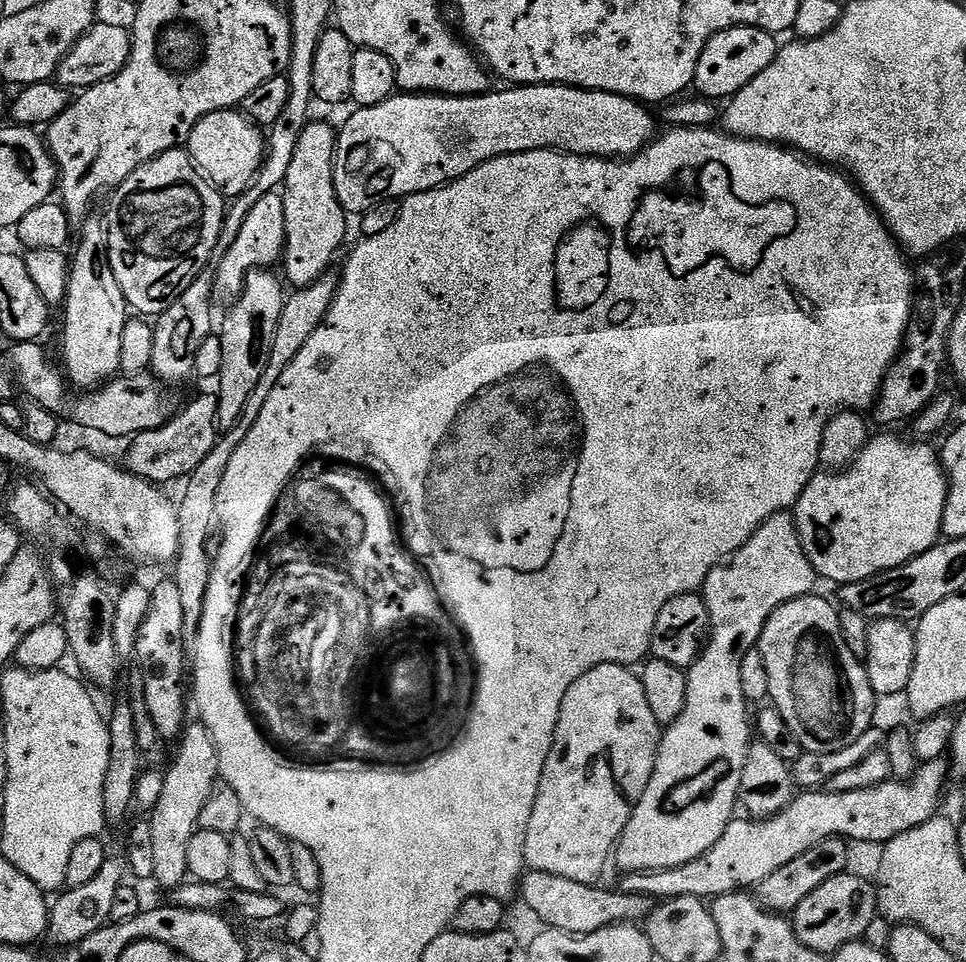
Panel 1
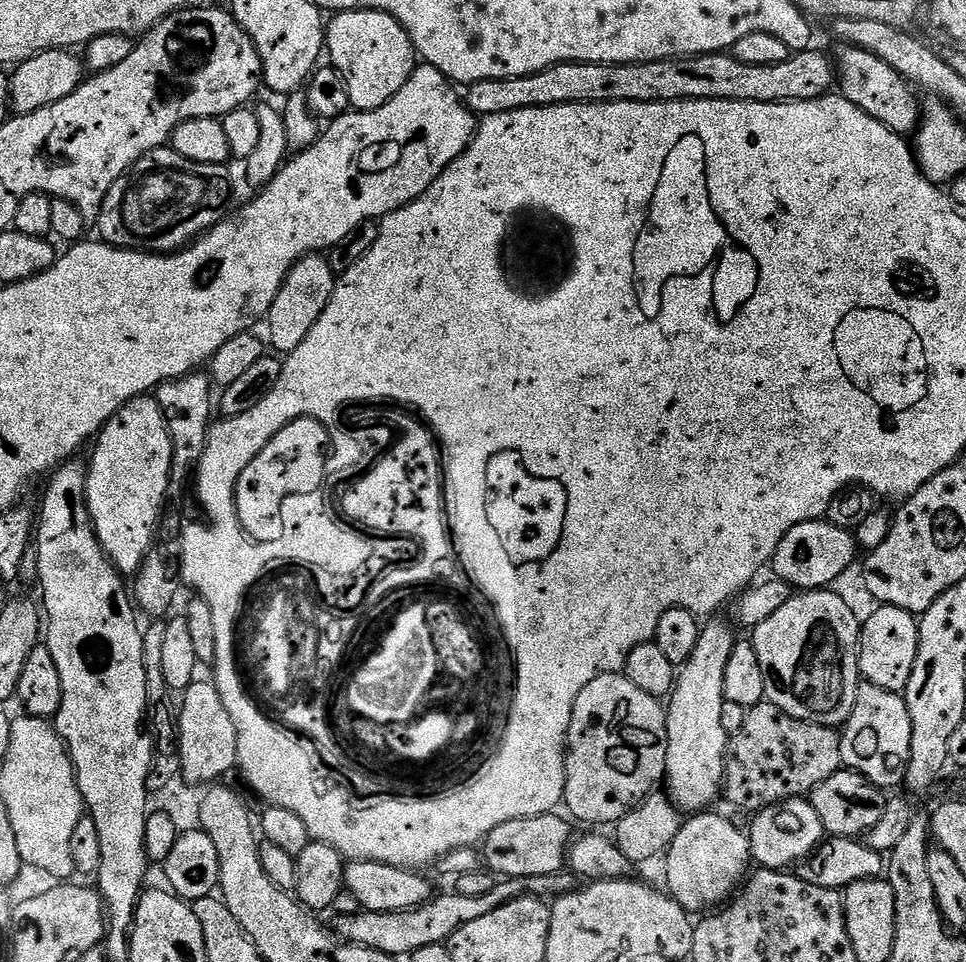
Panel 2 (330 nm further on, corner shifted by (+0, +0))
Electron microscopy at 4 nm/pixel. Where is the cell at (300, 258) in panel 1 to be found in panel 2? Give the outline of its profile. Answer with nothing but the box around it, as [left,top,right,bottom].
[266,254,337,354]

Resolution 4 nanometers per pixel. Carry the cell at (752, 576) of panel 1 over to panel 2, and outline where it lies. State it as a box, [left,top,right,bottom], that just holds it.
[666,618,732,814]

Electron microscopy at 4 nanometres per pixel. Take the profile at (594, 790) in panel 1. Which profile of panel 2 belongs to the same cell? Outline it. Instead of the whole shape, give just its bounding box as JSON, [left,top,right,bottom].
[563,672,668,826]

